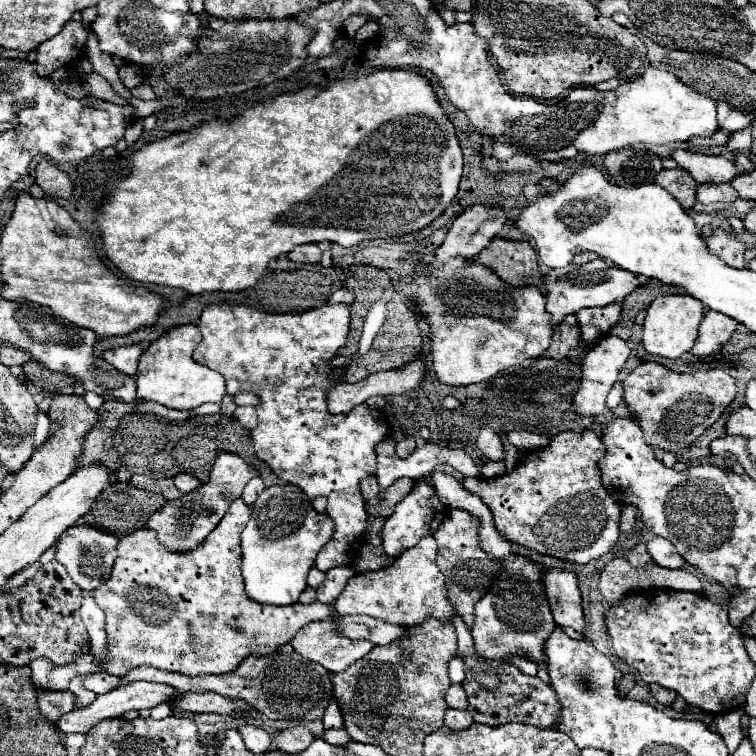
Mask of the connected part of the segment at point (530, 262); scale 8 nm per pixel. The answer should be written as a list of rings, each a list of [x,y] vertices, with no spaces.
[[[495,237],[489,243],[489,247],[485,247],[479,257],[475,257],[475,263],[485,265],[503,283],[511,287],[543,285],[537,253],[527,241],[509,241],[509,239]]]

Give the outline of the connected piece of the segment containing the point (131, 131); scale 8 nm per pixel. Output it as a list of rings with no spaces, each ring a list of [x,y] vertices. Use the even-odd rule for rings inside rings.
[[[138,118],[128,125],[124,137],[128,147],[133,147],[133,145],[141,136],[143,131],[143,122],[141,121],[143,121],[143,119]]]

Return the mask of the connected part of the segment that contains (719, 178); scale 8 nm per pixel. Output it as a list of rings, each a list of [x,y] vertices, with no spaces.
[[[677,149],[673,151],[673,159],[679,163],[681,169],[689,171],[689,175],[697,183],[731,183],[737,173],[743,173],[739,167],[735,167],[735,163],[725,157],[699,155]]]

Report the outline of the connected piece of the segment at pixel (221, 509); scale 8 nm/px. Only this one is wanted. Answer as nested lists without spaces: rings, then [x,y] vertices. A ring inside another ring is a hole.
[[[221,453],[211,469],[209,481],[205,481],[197,489],[185,493],[181,499],[167,501],[159,511],[155,511],[149,517],[147,529],[153,529],[157,533],[159,543],[163,547],[167,547],[169,551],[187,553],[187,551],[199,547],[207,539],[207,535],[217,527],[217,523],[225,515],[229,503],[233,503],[233,499],[241,497],[243,487],[255,475],[257,475],[257,471],[251,469],[247,463],[243,463],[241,457],[237,457],[233,453]]]

